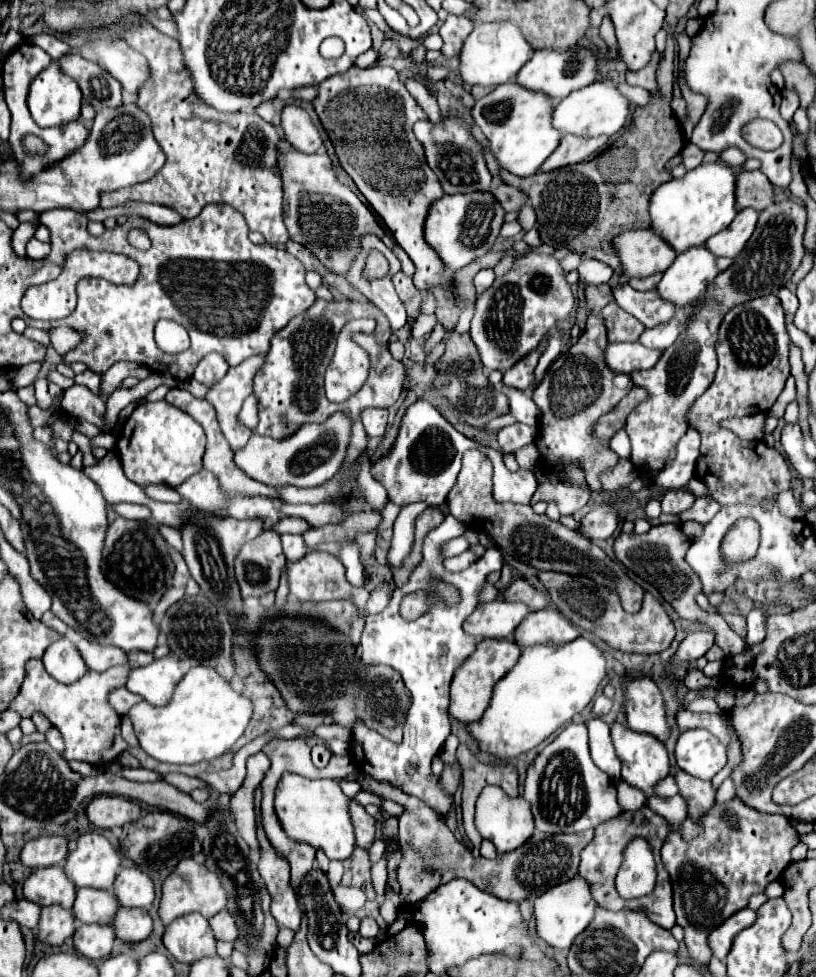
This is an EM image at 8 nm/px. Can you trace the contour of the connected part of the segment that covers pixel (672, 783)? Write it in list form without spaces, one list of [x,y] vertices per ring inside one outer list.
[[[669,774],[663,782],[659,782],[659,784],[655,786],[655,792],[657,792],[659,796],[667,796],[667,798],[675,796],[675,794],[679,792],[679,788],[677,788],[677,782],[675,781],[674,776]]]

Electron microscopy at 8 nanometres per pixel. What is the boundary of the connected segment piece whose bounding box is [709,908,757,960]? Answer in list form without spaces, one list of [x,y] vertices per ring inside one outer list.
[[[745,908],[741,912],[737,912],[737,916],[731,916],[729,920],[725,920],[725,924],[721,924],[719,928],[715,928],[709,936],[709,946],[713,950],[713,956],[719,958],[719,960],[725,960],[731,946],[733,946],[733,940],[735,936],[749,928],[753,922],[757,920],[757,912],[751,910],[751,908]]]

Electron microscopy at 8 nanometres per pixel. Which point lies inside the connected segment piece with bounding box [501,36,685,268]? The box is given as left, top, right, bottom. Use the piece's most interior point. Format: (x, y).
(583, 207)

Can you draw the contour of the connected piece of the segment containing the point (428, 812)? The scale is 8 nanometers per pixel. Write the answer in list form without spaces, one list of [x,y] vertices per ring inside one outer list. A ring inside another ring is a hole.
[[[359,772],[357,782],[363,790],[379,794],[383,798],[391,798],[405,806],[405,814],[399,817],[397,840],[403,850],[403,860],[399,864],[399,884],[401,884],[401,904],[415,904],[417,900],[423,900],[437,884],[443,884],[445,880],[453,878],[465,878],[473,882],[477,888],[501,898],[501,900],[515,900],[521,902],[533,892],[545,892],[553,884],[559,884],[563,880],[571,880],[577,874],[579,868],[579,854],[581,850],[593,840],[595,830],[575,832],[575,834],[543,834],[535,832],[527,844],[521,848],[497,856],[497,860],[487,858],[475,858],[471,848],[463,846],[453,832],[447,828],[445,820],[437,816],[429,804],[423,800],[417,800],[415,796],[403,794],[397,788],[373,780],[371,776]]]

